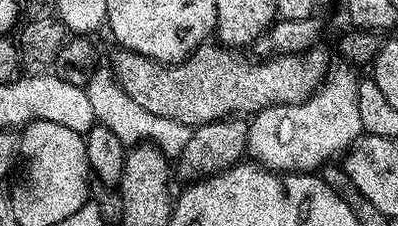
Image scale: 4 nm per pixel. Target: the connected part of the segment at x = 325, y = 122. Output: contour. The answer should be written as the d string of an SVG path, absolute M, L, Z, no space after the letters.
M342 65L336 70L335 67L328 69L322 86L304 102L270 106L250 119L247 154L258 165L280 172L315 172L346 155L359 141L363 134L361 115L357 109L360 79L355 78L350 65Z

